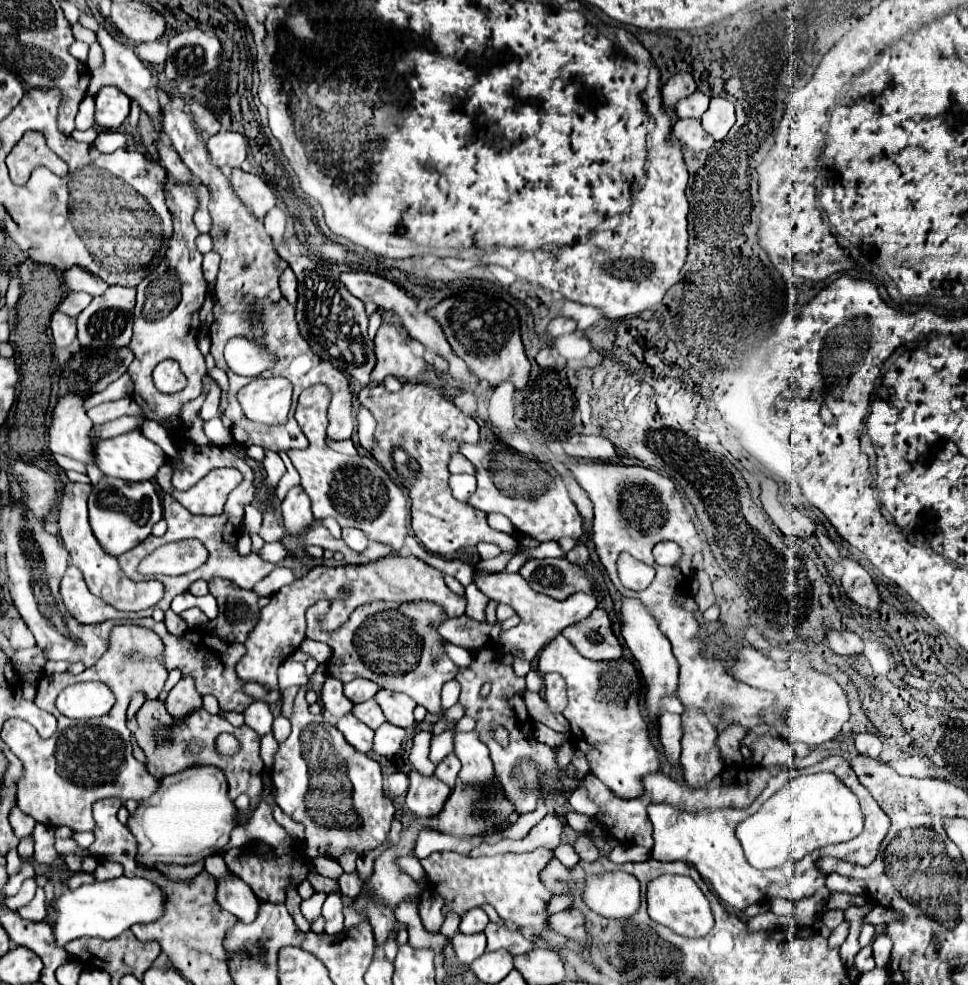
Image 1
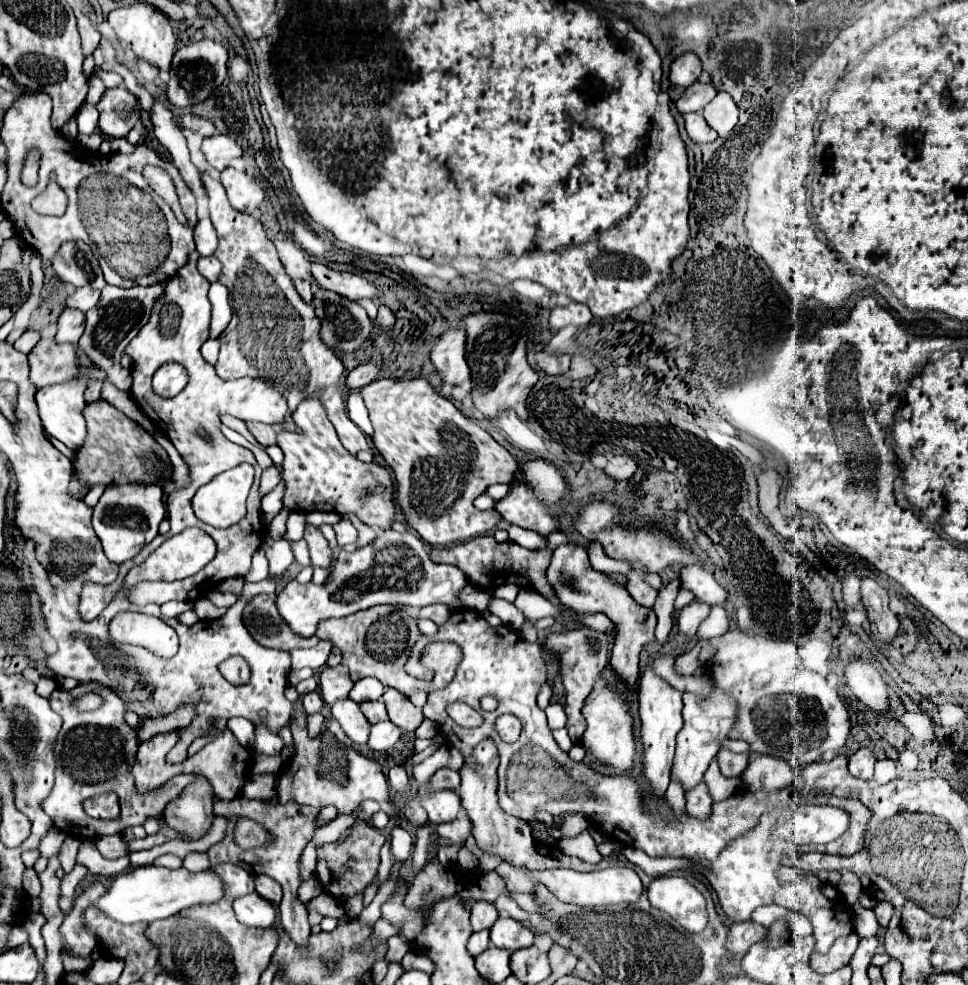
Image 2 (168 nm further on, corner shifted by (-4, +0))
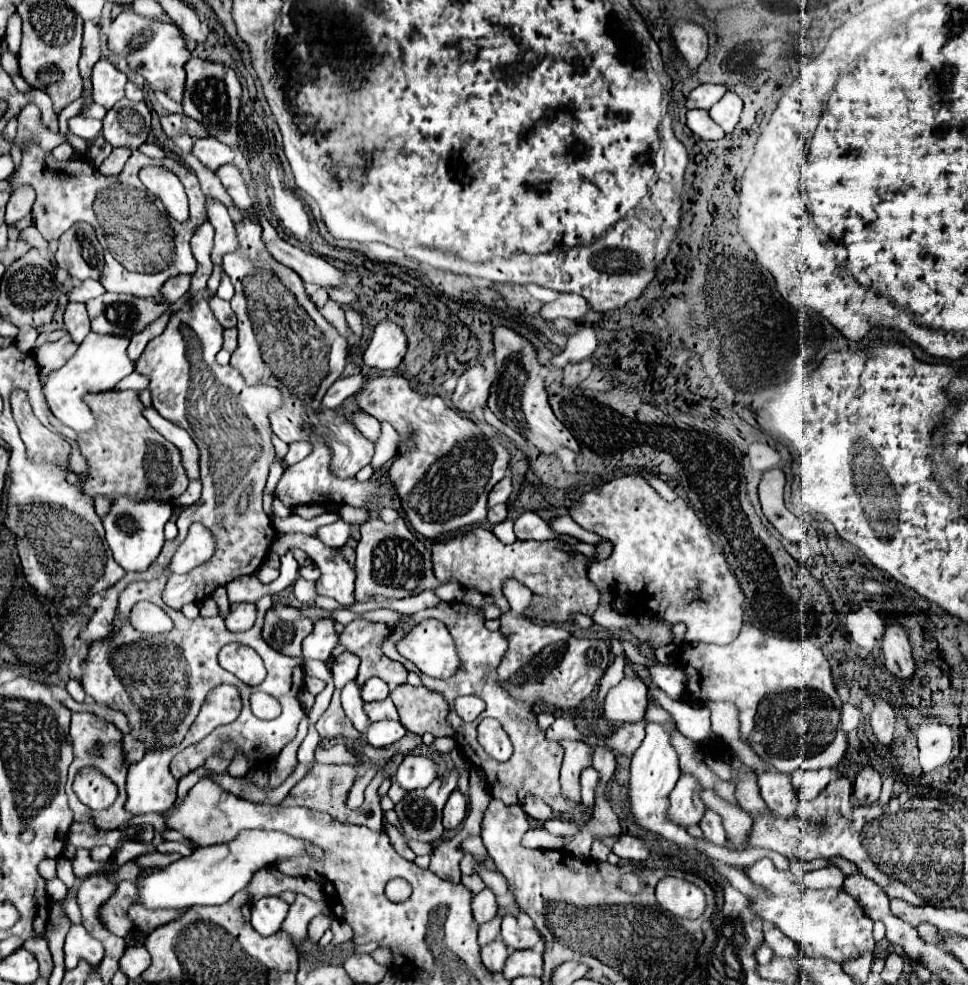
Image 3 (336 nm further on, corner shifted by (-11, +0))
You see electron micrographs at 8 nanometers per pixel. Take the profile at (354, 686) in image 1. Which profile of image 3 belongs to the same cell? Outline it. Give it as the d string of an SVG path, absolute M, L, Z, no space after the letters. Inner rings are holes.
M372 677L364 687L362 687L362 699L364 701L382 701L386 699L390 693L388 685L382 681L382 679L376 679Z

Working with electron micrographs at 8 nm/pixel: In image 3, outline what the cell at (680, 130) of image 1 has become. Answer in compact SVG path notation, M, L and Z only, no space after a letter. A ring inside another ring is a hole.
M692 109L688 111L688 127L692 133L700 135L702 139L722 139L724 131L710 119L708 111Z

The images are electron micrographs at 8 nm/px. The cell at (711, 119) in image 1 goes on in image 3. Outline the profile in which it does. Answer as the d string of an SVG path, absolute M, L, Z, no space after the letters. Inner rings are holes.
M728 91L710 109L710 117L724 129L724 133L732 133L732 129L740 119L740 113L742 113L742 99L732 91Z

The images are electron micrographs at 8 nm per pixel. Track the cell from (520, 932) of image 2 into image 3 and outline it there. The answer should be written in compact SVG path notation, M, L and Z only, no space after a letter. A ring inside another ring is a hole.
M504 915L502 917L502 941L506 943L506 947L512 949L530 949L538 943L540 933L536 929L522 929L516 923L516 917L512 915Z

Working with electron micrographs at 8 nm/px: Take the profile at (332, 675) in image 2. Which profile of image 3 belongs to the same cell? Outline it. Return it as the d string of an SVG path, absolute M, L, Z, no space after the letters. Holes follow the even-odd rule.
M344 651L344 653L340 653L340 655L334 659L332 677L334 677L336 689L342 689L348 681L354 681L354 679L356 679L356 675L358 675L358 665L360 665L360 659L358 659L356 655L352 655L350 651Z

